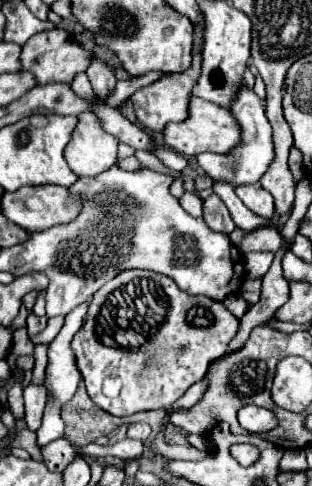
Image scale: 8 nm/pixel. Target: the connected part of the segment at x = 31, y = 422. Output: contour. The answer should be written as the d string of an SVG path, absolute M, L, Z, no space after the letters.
M27 385L23 389L25 399L25 423L31 431L37 431L41 427L41 415L45 409L45 387L43 385Z

